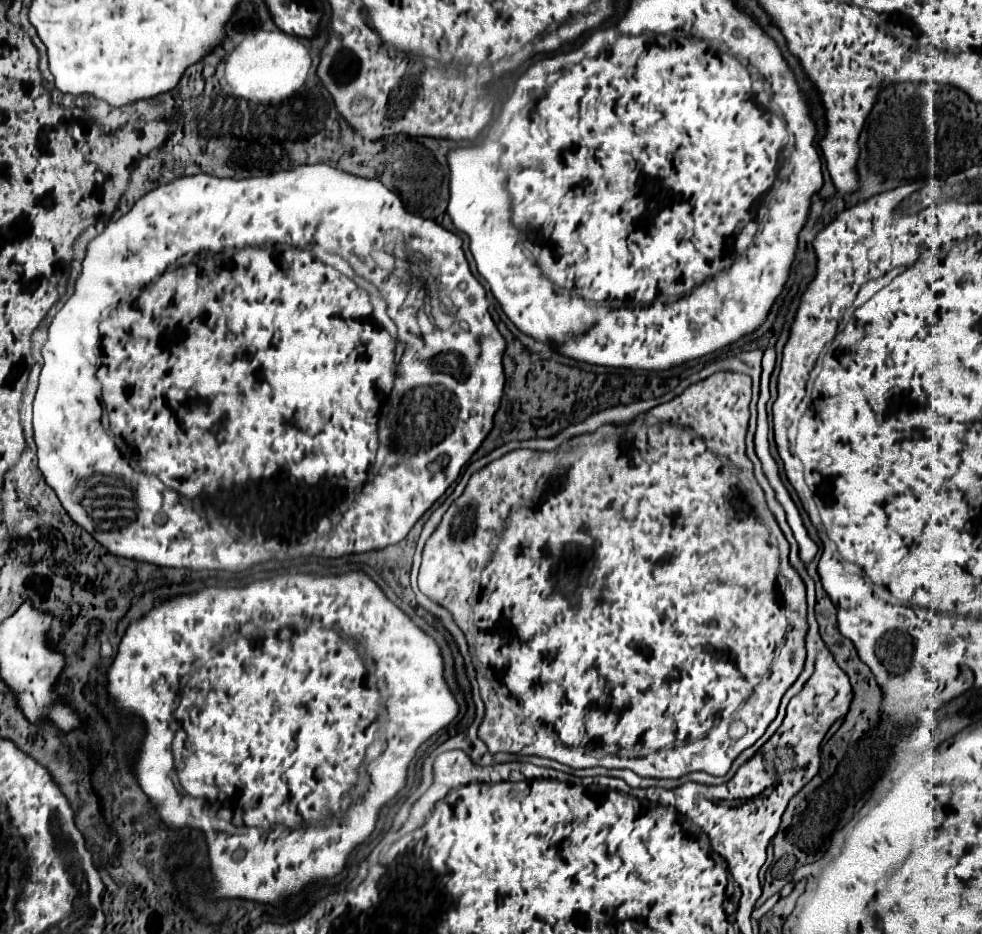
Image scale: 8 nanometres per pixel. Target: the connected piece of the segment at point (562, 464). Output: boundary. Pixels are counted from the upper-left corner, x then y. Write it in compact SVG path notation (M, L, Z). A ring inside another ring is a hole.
M716 372L710 378L696 382L692 386L688 386L680 396L676 396L674 400L660 404L656 408L652 408L648 412L648 416L644 414L638 422L626 426L626 428L616 428L616 426L602 426L592 434L582 434L572 438L570 442L562 444L558 450L554 452L532 452L532 450L514 450L508 452L506 456L490 462L488 466L484 466L482 470L474 472L466 490L462 492L462 496L458 500L452 502L452 506L448 508L448 512L444 514L440 526L434 530L434 534L428 538L424 552L422 552L422 566L420 566L420 576L418 576L418 586L420 590L430 596L432 600L436 600L438 604L442 604L444 608L448 608L458 626L464 630L466 638L468 638L468 646L472 650L474 656L474 664L476 664L476 672L478 672L478 684L480 684L480 694L482 700L486 704L486 716L482 726L478 728L478 736L486 742L488 750L492 754L498 752L506 752L506 754L520 754L520 756L542 756L542 758L552 758L558 760L562 764L568 764L572 768L594 768L594 766L602 766L602 768L628 768L632 772L636 772L642 778L682 778L690 772L706 772L712 776L724 776L730 770L730 764L736 760L736 756L752 746L768 728L768 724L776 718L778 714L778 706L780 700L784 696L784 692L796 682L796 678L800 676L800 672L804 670L804 660L806 660L806 634L808 634L808 622L806 622L806 586L802 582L802 578L798 576L798 572L788 564L788 542L782 534L782 530L778 528L774 516L770 514L766 500L764 500L764 492L758 486L758 482L754 480L752 474L752 462L746 458L746 448L744 448L744 436L746 436L746 428L748 428L748 404L750 404L750 392L752 392L752 380L748 374L742 372ZM656 424L658 426L658 440L664 440L664 444L658 446L648 446L646 444L646 432L648 426ZM664 428L682 428L686 432L692 432L696 438L700 438L702 442L694 442L694 438L668 438L662 436ZM492 546L506 546L506 552L498 552ZM512 564L520 564L520 584L514 584L514 566ZM734 720L740 720L746 724L746 734L740 738L732 738L728 734L730 726Z

